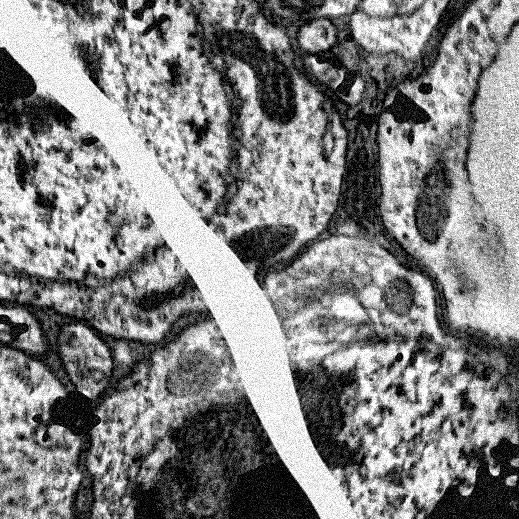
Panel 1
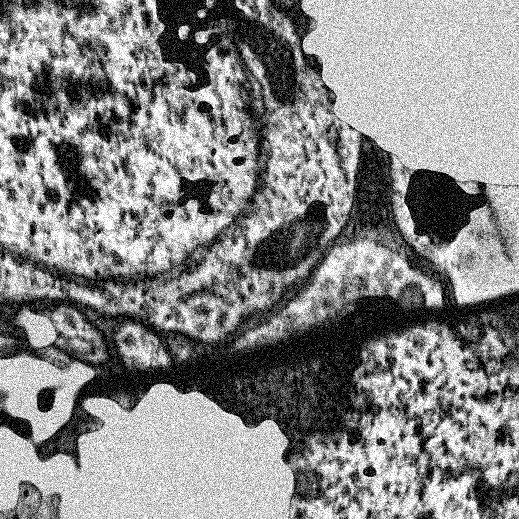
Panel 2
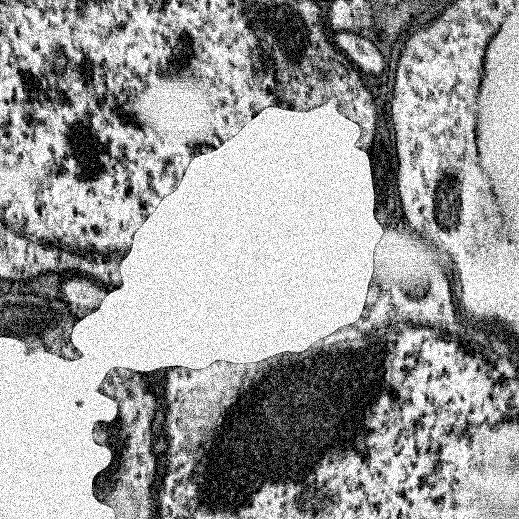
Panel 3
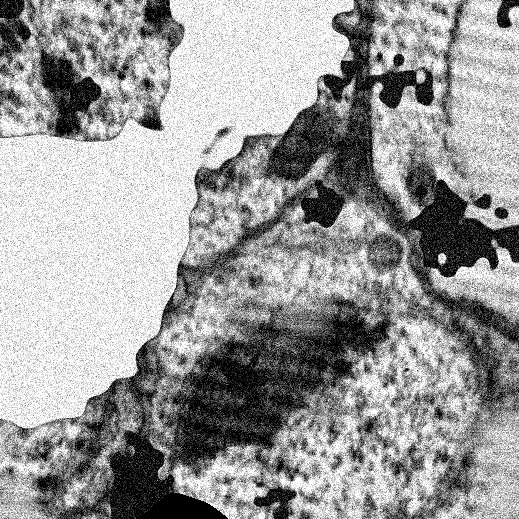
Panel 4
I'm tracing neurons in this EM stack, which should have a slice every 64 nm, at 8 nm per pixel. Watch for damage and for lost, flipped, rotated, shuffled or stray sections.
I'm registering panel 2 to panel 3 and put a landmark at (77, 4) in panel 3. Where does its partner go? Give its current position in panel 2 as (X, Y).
(62, 20)

